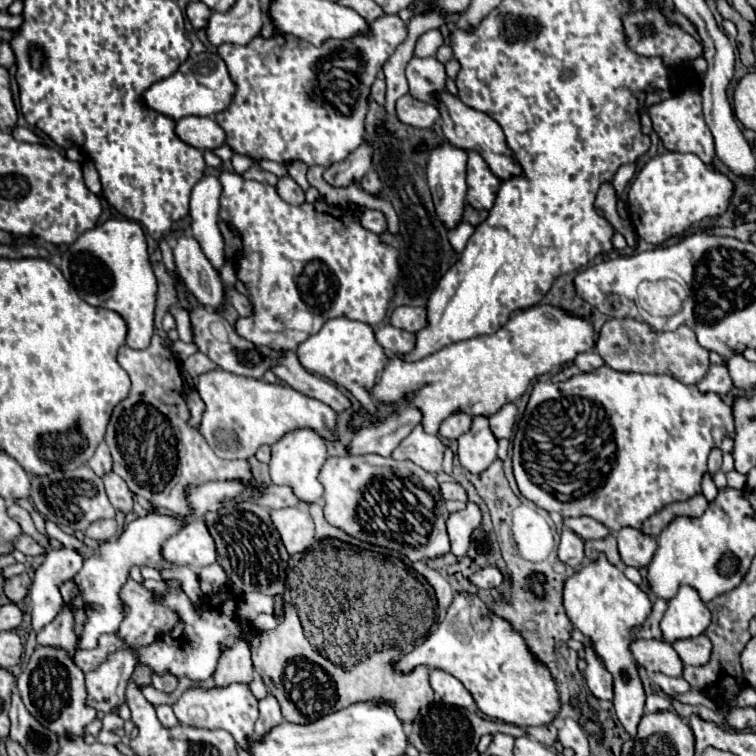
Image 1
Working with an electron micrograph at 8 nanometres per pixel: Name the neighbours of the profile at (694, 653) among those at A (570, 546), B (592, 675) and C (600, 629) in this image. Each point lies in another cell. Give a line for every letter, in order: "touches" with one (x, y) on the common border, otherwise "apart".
A: apart
B: apart
C: apart

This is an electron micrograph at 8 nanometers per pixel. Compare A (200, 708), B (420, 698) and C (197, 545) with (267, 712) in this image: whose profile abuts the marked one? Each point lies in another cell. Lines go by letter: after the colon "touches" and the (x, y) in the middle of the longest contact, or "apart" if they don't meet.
A: touches (257, 718)
B: touches (279, 704)
C: apart

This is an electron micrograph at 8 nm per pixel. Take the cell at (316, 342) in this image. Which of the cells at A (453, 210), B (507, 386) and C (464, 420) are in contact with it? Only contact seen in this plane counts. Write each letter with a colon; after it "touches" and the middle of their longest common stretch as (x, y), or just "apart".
A: apart
B: touches (378, 378)
C: apart

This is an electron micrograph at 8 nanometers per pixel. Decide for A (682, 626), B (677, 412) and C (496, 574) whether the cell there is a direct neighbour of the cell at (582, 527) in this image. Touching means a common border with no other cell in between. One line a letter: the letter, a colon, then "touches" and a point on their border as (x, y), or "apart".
A: apart
B: touches (592, 518)
C: apart

